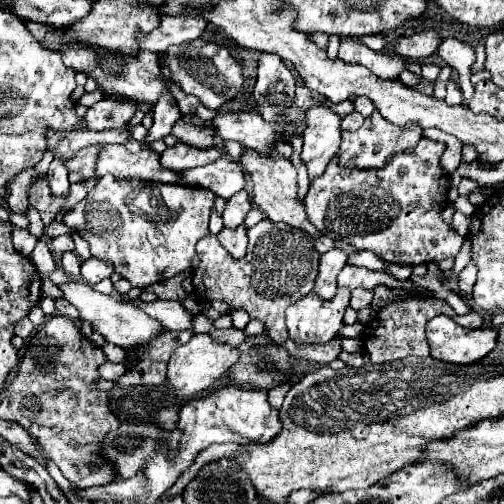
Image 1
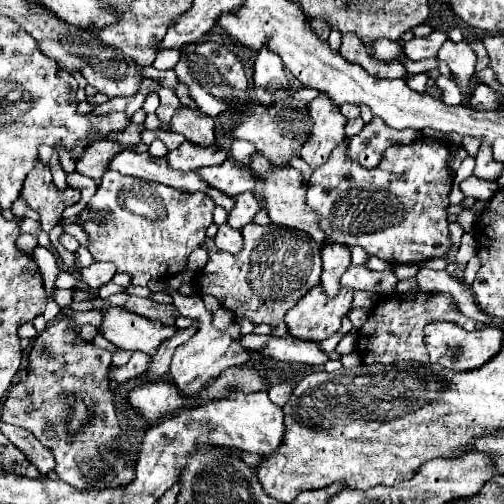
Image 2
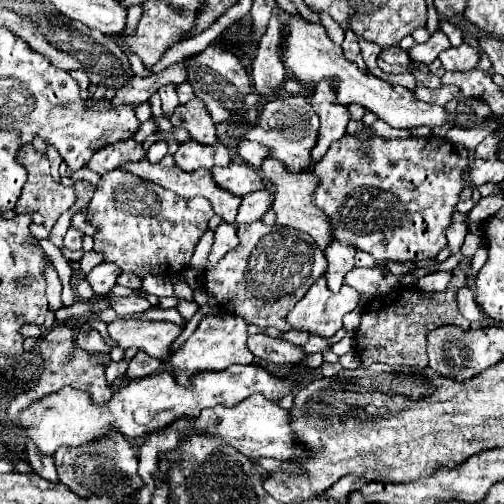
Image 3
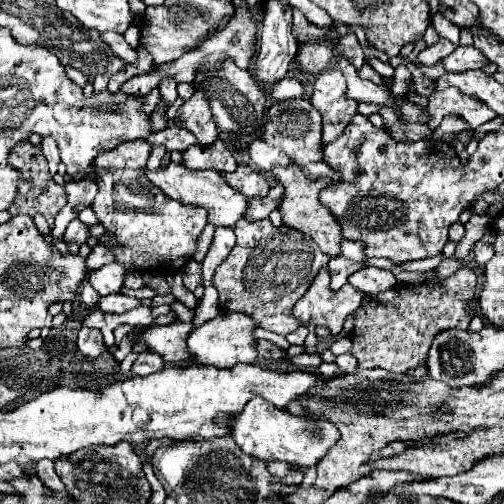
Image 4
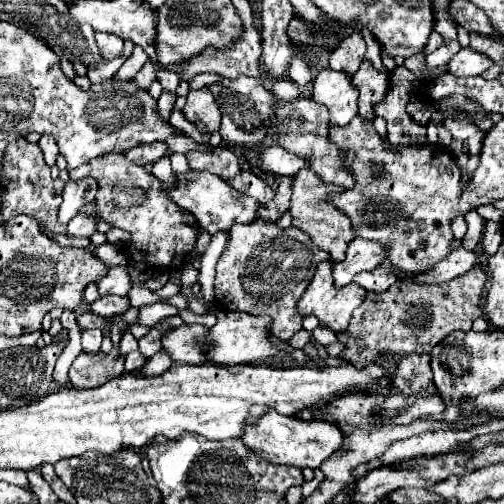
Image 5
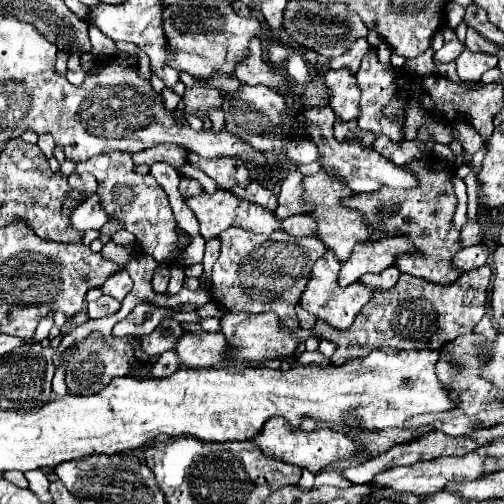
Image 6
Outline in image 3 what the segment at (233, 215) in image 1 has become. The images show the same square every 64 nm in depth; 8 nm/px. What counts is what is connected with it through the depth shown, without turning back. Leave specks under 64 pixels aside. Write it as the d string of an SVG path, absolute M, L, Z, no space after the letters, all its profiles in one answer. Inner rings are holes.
M266 188L260 192L252 192L252 196L244 196L236 222L242 224L260 220L272 208L272 198L274 198L274 188Z

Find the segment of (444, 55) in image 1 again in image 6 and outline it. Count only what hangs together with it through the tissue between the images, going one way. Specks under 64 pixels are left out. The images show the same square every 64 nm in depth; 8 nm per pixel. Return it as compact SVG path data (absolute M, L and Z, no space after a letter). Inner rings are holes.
M464 50L460 54L460 60L456 60L458 76L464 82L480 82L482 74L496 66L498 66L498 58L494 54L474 54L468 50Z

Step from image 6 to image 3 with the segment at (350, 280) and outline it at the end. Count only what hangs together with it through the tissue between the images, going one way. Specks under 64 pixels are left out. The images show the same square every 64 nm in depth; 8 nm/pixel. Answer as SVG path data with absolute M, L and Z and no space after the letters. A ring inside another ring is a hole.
M334 240L328 248L326 248L326 258L328 258L328 270L326 270L326 280L328 280L328 288L332 292L338 292L344 276L354 268L354 254L356 254L356 246L346 246L344 242Z

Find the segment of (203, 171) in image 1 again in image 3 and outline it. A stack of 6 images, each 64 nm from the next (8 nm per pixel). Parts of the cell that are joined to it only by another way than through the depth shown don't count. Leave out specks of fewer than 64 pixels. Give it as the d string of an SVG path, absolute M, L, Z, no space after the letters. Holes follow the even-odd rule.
M234 162L228 168L212 168L212 172L216 176L216 182L220 186L228 188L228 192L232 192L236 196L244 196L244 194L266 188L258 170L248 164Z

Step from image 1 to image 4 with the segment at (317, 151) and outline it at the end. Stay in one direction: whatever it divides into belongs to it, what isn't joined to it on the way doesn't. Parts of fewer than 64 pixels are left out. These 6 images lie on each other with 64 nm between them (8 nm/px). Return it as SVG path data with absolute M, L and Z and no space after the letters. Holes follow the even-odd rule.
M326 70L316 78L310 102L324 114L324 144L340 136L358 114L358 102L346 96L346 80L338 70Z

